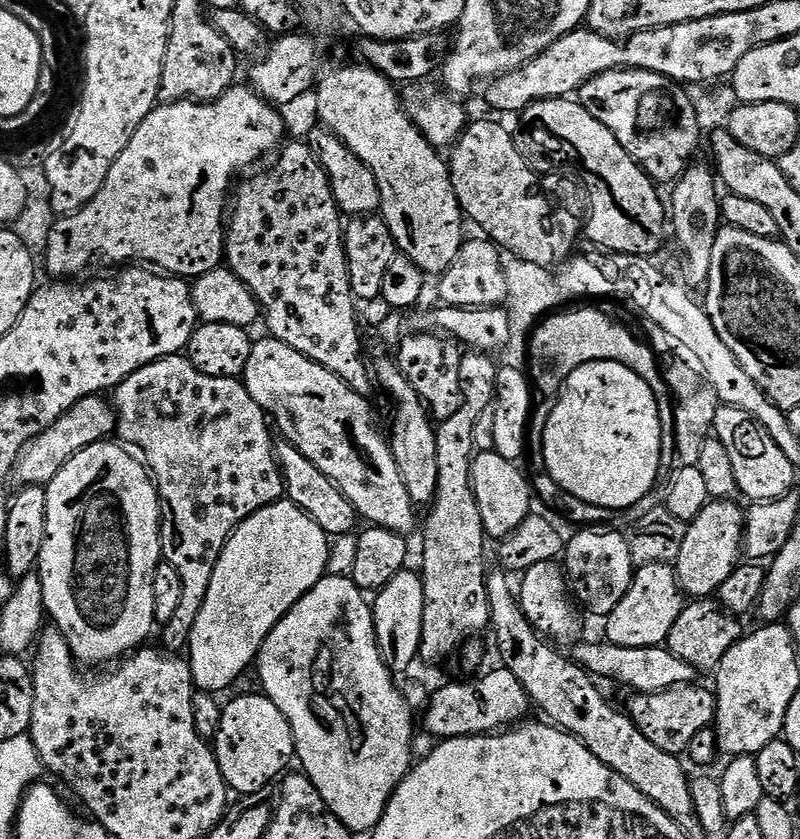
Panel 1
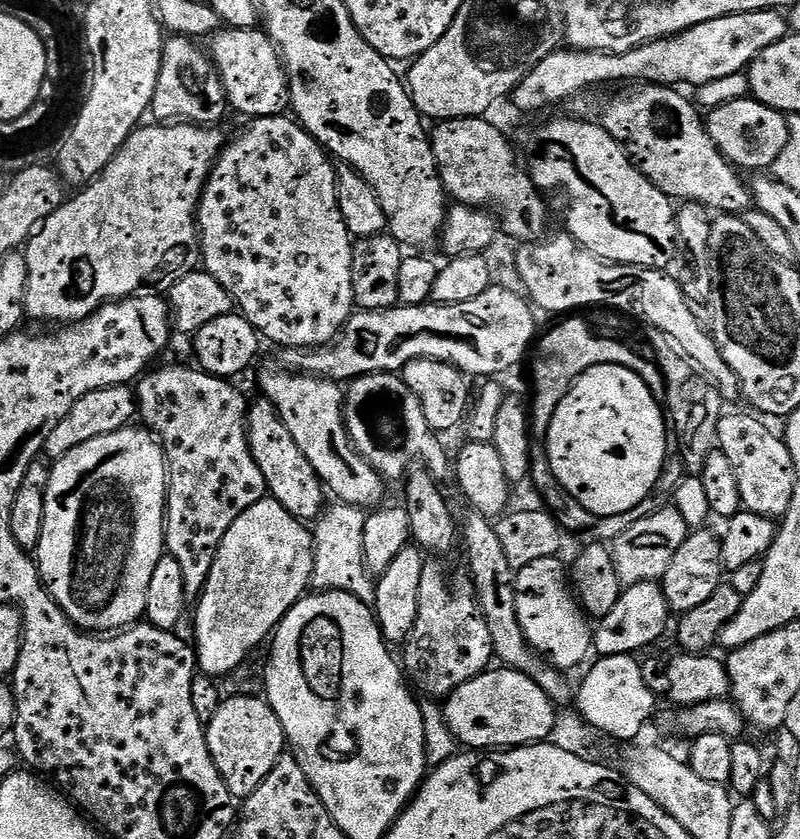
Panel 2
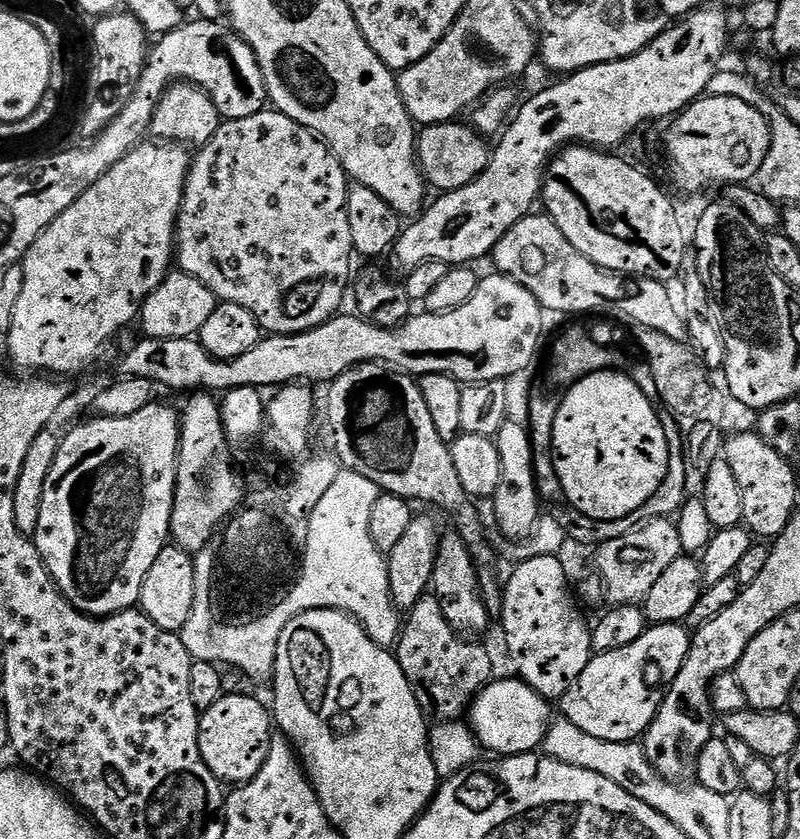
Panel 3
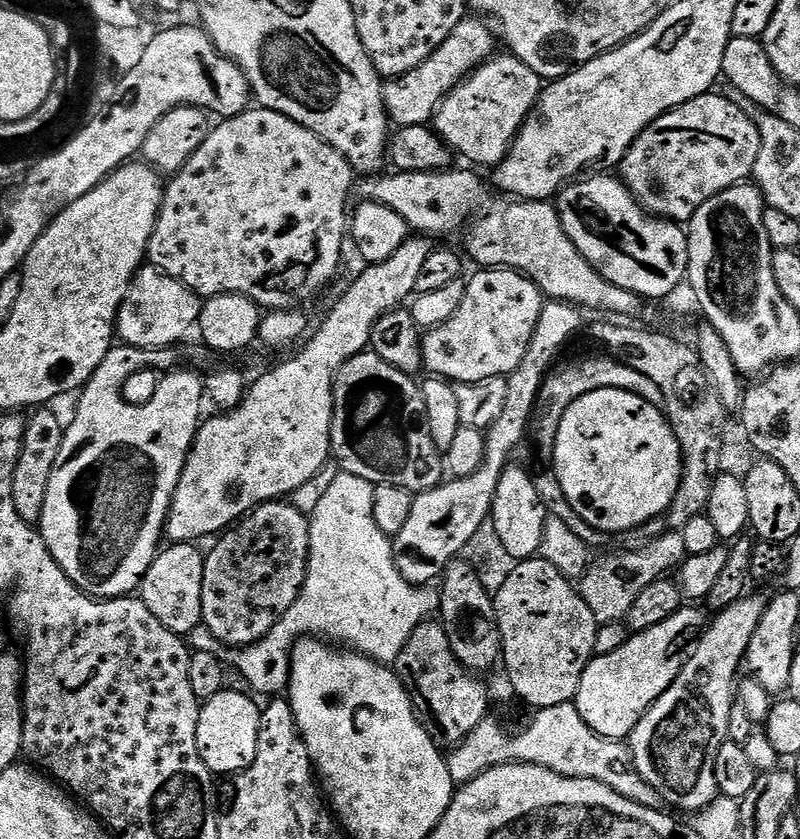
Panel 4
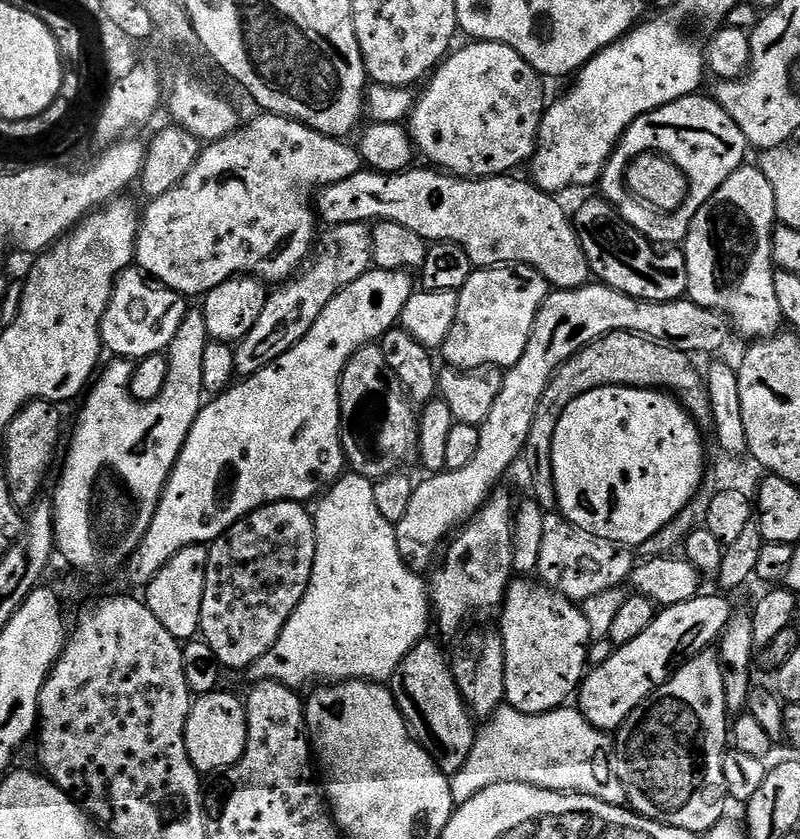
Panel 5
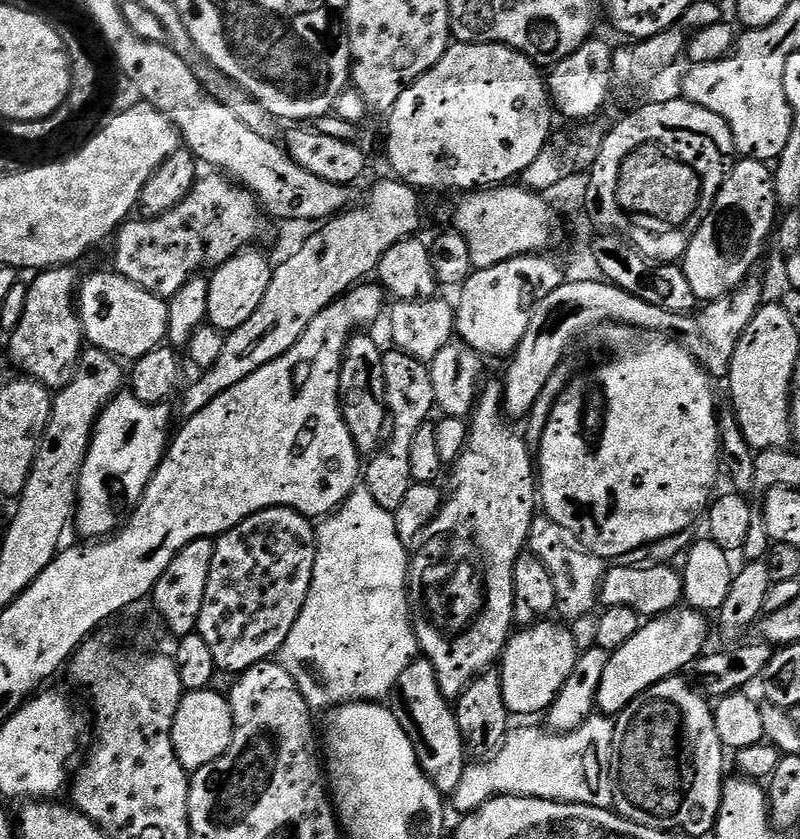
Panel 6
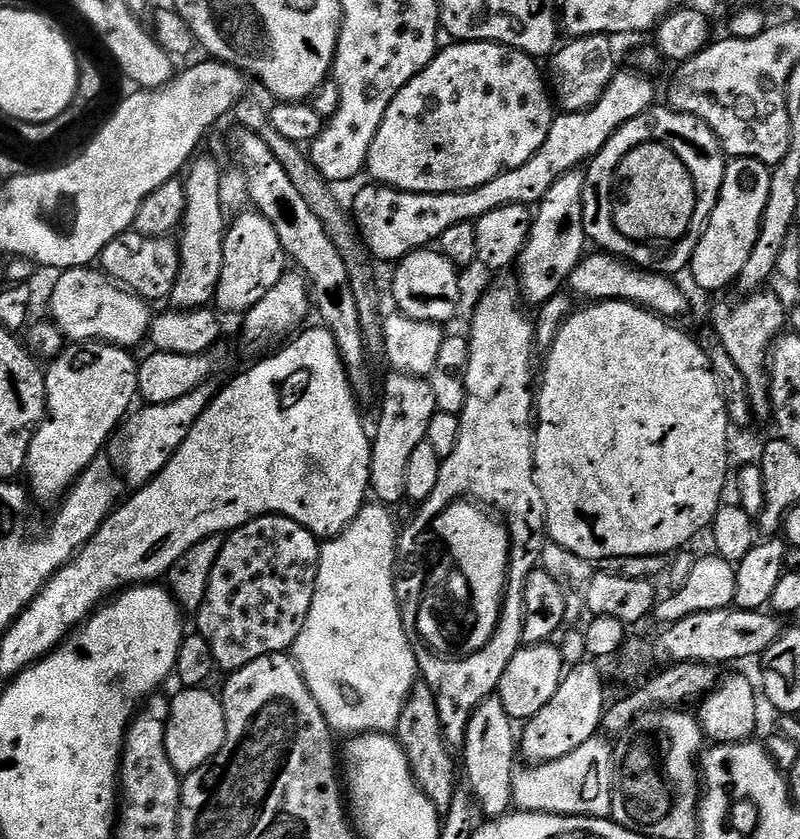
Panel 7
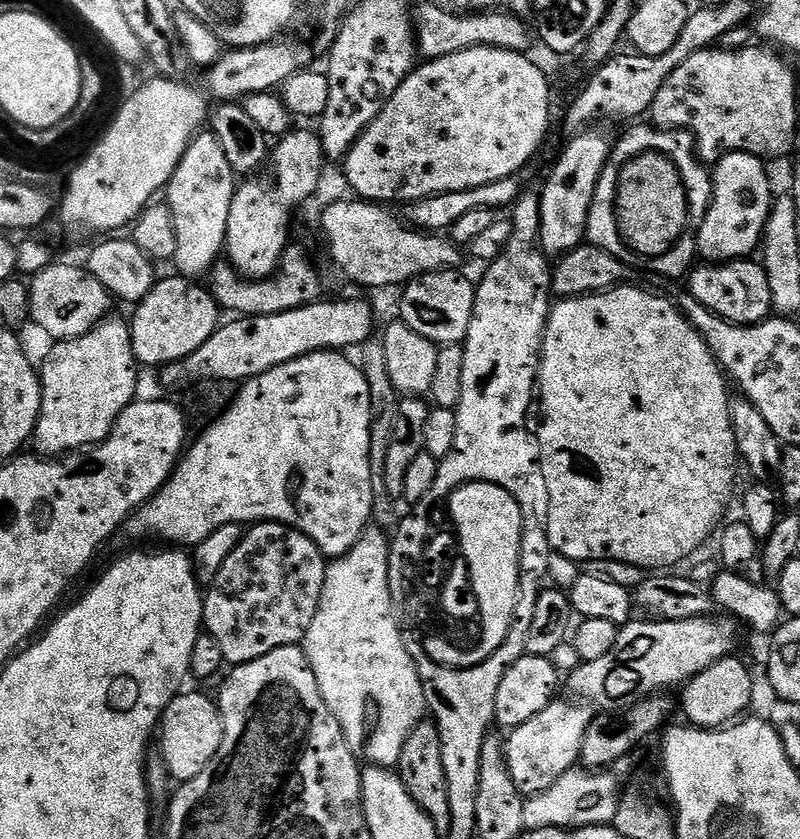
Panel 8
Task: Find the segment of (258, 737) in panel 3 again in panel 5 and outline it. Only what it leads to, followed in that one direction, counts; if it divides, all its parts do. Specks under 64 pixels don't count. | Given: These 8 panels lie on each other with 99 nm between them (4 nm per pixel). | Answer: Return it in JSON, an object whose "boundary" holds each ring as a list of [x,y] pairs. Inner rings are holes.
{"boundary":[[[217,690],[205,696],[196,696],[192,701],[190,718],[186,718],[186,754],[197,772],[220,772],[235,766],[246,750],[248,737],[248,710],[243,699],[232,692]]]}

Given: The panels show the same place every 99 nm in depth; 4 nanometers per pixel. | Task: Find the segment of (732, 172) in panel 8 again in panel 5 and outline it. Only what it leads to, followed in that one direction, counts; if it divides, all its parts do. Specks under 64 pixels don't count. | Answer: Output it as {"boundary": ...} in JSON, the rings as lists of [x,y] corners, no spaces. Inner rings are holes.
{"boundary":[[[741,166],[738,170],[734,170],[734,174],[730,174],[730,178],[726,178],[726,182],[722,182],[722,186],[718,186],[718,190],[710,198],[710,202],[706,202],[706,206],[702,206],[702,210],[698,210],[698,214],[694,214],[694,222],[690,226],[688,236],[684,239],[682,251],[686,258],[686,270],[688,271],[688,296],[698,306],[709,308],[715,312],[720,312],[728,317],[731,327],[736,328],[745,336],[745,341],[755,342],[757,340],[765,340],[767,336],[774,336],[781,331],[782,321],[780,311],[778,310],[778,297],[774,295],[774,278],[776,272],[772,267],[772,255],[770,254],[770,242],[772,241],[772,230],[776,227],[778,221],[776,219],[776,207],[774,206],[774,190],[770,187],[770,181],[766,178],[766,174],[762,174],[759,166]]]}

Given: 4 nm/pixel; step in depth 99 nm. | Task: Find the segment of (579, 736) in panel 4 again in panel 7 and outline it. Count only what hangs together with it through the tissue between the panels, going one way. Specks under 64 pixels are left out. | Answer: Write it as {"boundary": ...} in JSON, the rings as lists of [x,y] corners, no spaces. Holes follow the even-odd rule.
{"boundary":[[[600,739],[583,742],[572,753],[557,760],[517,767],[512,775],[513,805],[521,812],[611,817],[616,761],[613,745],[607,739]]]}

